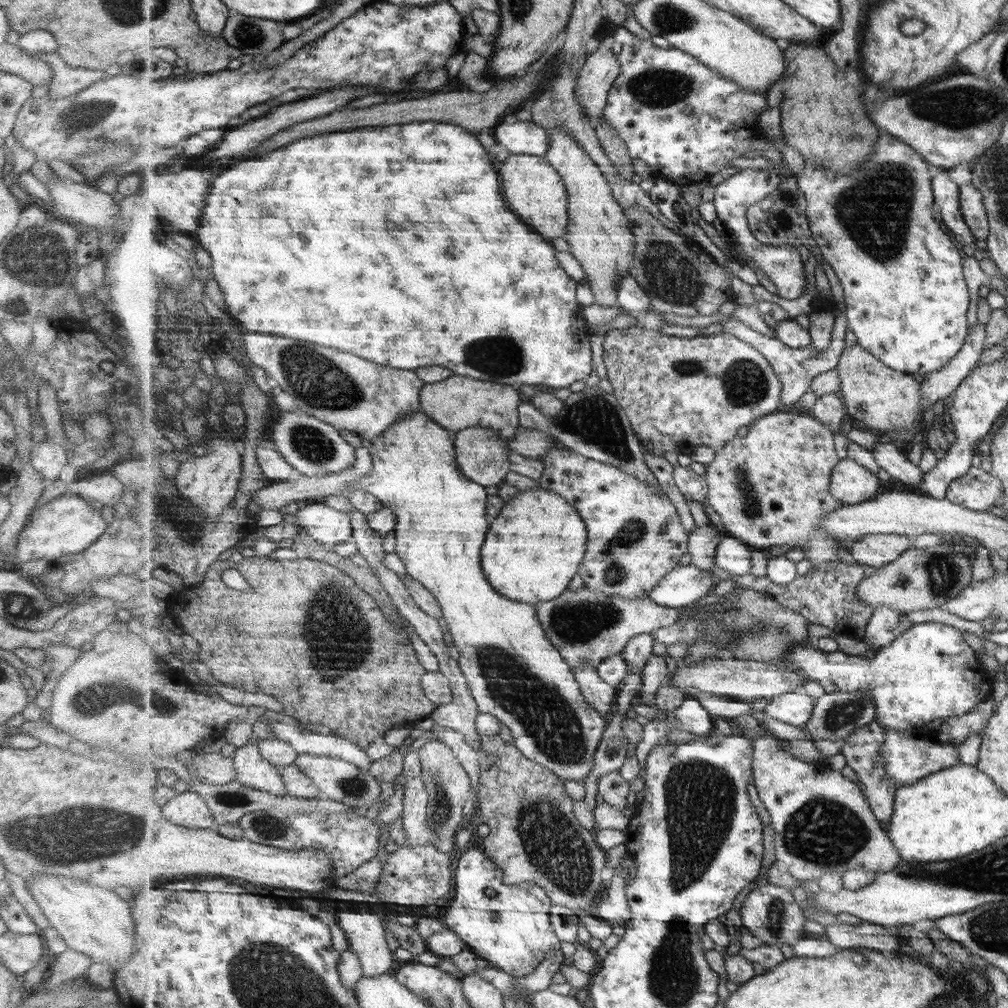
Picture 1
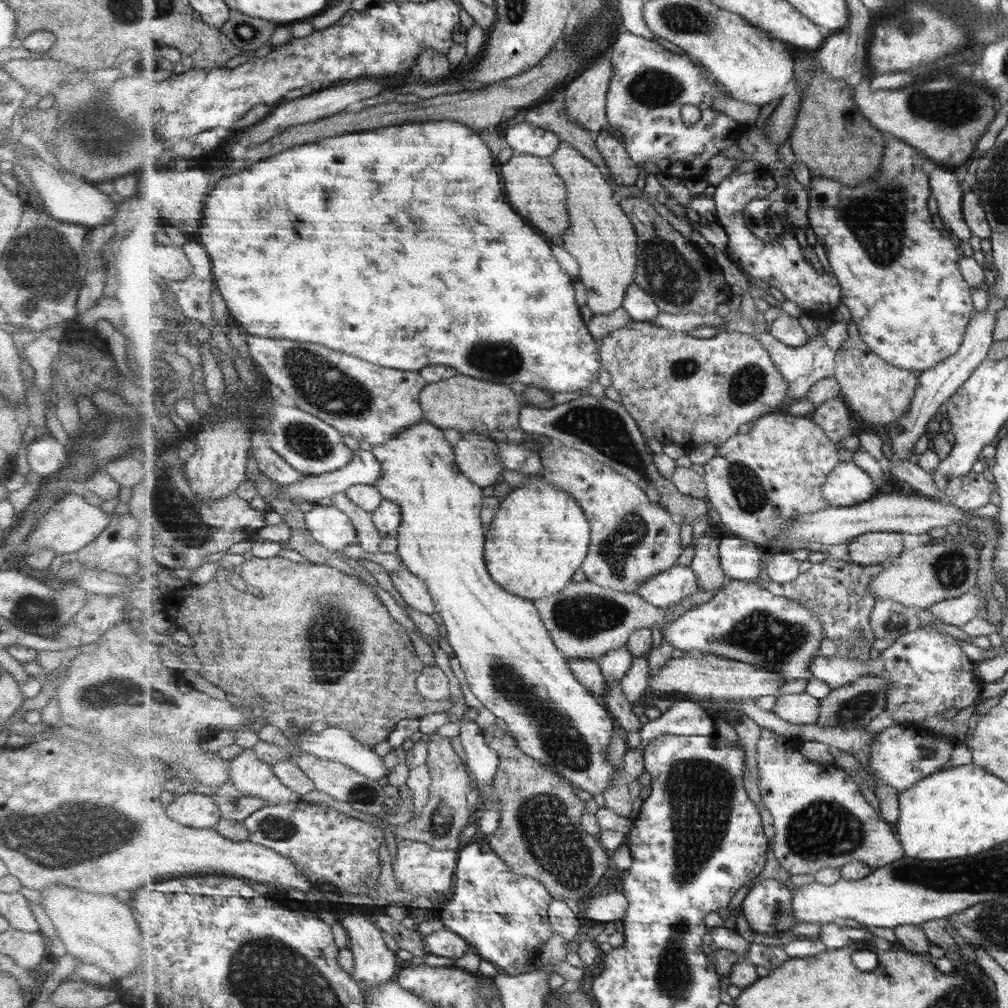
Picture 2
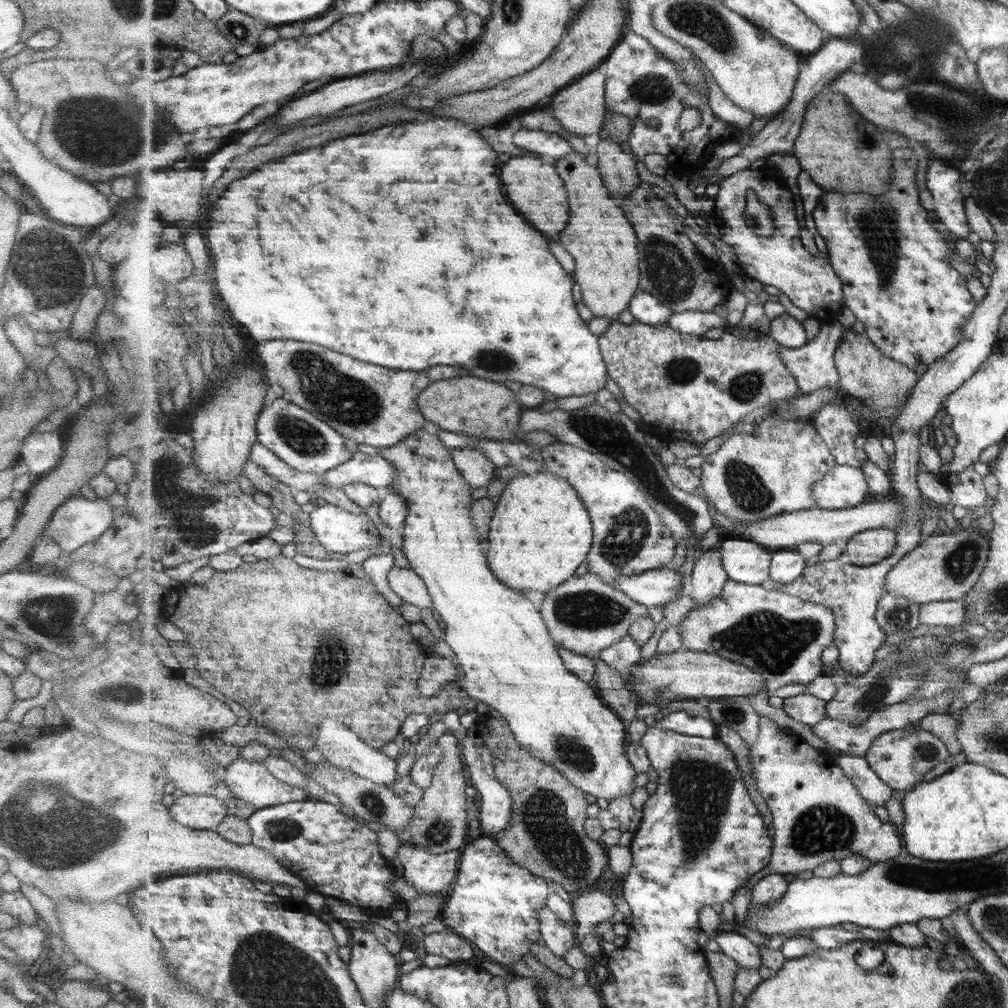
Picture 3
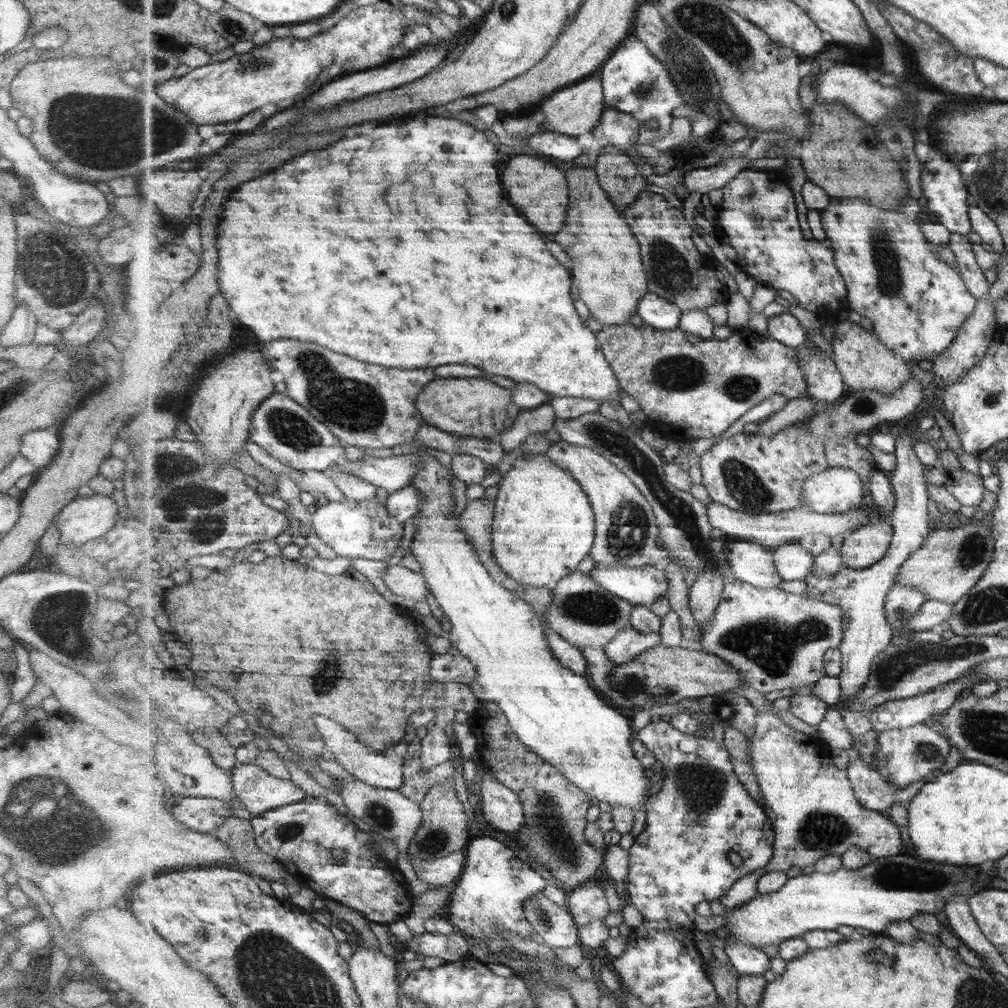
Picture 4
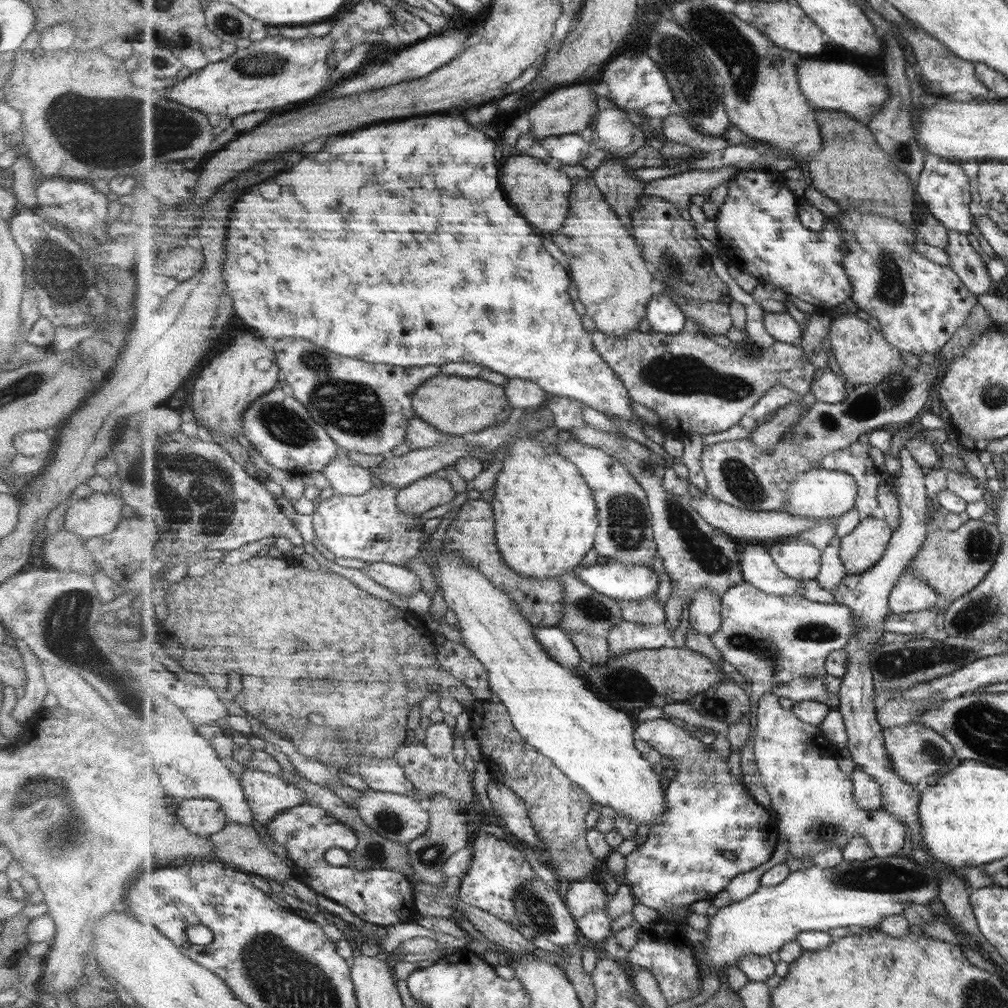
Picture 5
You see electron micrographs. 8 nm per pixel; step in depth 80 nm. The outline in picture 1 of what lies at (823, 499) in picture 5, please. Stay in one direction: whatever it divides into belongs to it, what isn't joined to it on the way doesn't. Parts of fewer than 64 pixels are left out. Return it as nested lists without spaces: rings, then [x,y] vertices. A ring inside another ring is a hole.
[[[841,460],[833,470],[831,493],[844,505],[873,500],[881,492],[881,482],[877,474],[855,460]]]

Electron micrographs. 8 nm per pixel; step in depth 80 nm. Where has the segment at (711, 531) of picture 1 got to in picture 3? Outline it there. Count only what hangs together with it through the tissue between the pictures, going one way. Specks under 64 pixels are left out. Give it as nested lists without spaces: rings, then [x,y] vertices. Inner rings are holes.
[[[719,547],[705,552],[701,558],[696,558],[688,581],[689,595],[695,599],[694,610],[717,598],[729,579]]]

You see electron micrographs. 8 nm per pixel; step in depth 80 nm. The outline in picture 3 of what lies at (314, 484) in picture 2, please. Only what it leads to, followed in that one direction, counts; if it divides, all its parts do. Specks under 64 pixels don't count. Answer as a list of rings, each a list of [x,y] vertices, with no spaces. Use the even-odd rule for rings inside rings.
[[[355,452],[354,457],[341,467],[324,475],[325,485],[331,489],[343,489],[354,483],[364,483],[384,492],[395,486],[397,469],[380,455],[369,456],[365,452]]]

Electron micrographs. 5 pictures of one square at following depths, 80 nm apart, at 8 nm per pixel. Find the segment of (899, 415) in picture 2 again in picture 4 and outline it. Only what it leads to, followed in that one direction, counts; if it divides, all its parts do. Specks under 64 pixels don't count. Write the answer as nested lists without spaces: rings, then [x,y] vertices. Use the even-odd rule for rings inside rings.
[[[838,319],[832,348],[832,358],[842,372],[849,391],[877,390],[883,394],[893,394],[908,380],[912,380],[913,374],[906,360],[893,352],[893,349],[887,348],[875,332],[869,332],[849,319]]]

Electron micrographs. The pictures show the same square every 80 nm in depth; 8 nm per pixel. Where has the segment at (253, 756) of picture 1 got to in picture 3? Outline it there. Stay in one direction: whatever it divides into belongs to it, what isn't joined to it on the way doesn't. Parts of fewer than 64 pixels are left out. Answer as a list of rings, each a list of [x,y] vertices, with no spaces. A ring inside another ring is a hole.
[[[239,756],[225,767],[224,784],[237,797],[256,806],[256,810],[307,801],[309,795],[303,788],[279,780],[261,761]]]

